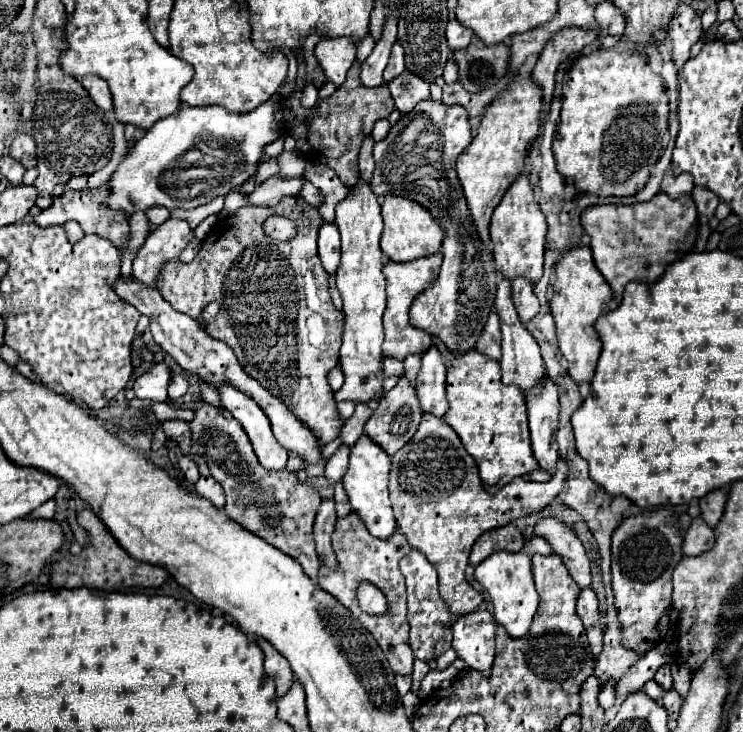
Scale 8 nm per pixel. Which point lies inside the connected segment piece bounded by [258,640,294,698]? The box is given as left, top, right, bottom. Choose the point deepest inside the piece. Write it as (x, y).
(275, 664)

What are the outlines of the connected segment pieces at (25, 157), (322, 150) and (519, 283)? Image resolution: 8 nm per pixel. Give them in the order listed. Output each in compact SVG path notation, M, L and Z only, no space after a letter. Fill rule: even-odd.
M20 134L14 138L10 146L10 156L18 160L24 168L34 168L36 166L36 142L30 134Z
M354 64L348 72L346 82L318 108L304 110L300 106L302 92L294 92L290 98L282 100L282 112L286 118L286 132L296 138L296 150L314 164L330 166L344 186L352 188L358 182L358 154L362 140L370 136L372 126L380 118L388 118L394 110L394 100L388 88L364 88L360 82L360 66Z
M528 278L512 280L512 300L514 300L514 306L516 306L518 318L524 324L530 322L540 310L540 302L538 302L538 298L534 294L534 288L532 288Z

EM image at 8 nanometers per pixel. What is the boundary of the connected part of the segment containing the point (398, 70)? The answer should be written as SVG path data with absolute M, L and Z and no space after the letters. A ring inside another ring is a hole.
M396 40L394 46L392 46L392 52L390 52L388 66L386 66L386 70L384 70L384 82L388 84L390 80L398 78L404 70L406 70L406 68L404 68L404 50L402 50L402 46L400 46L398 40Z

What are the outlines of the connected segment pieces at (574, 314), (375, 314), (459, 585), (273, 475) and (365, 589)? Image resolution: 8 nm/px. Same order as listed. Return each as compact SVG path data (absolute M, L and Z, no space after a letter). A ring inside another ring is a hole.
M574 246L570 248L554 266L554 296L550 300L550 310L556 320L556 332L558 332L558 348L562 356L568 360L568 374L574 382L590 382L596 370L596 362L600 356L602 342L598 338L598 332L594 330L594 324L598 316L608 312L612 290L598 272L590 246Z
M360 180L350 190L350 196L336 206L336 226L342 236L342 264L338 268L336 286L344 302L344 334L338 360L346 382L334 393L334 399L336 402L354 401L368 404L370 400L378 400L384 396L382 314L386 308L386 280L382 274L384 258L380 250L380 202L366 182Z
M430 414L422 416L422 422L420 422L414 438L392 456L390 500L392 500L394 518L398 522L398 528L406 536L410 548L420 550L430 560L430 564L434 564L434 568L438 572L440 596L446 602L452 616L470 614L470 612L478 610L478 606L484 602L484 596L480 592L476 592L464 576L472 544L478 540L478 536L488 530L506 526L522 516L528 516L528 514L538 512L544 506L548 506L550 500L562 492L566 476L568 476L568 464L564 460L558 460L558 472L548 482L528 482L524 478L516 478L510 484L506 484L500 490L500 494L488 494L482 488L476 460L466 452L458 434L442 418L436 418Z
M196 402L192 406L196 418L192 420L192 454L200 454L214 480L220 482L226 494L224 512L236 520L240 526L260 536L274 548L280 548L284 554L300 562L304 572L316 580L318 576L318 554L312 536L314 518L322 502L318 490L310 484L300 484L296 472L280 470L270 472L258 464L252 444L244 428L230 416L226 410L218 410L206 402ZM214 418L214 420L208 420ZM282 528L282 530L280 530ZM282 532L282 534L280 534Z
M360 584L358 586L358 602L360 602L360 608L368 614L384 614L386 612L386 598L384 594L374 588L372 584Z

